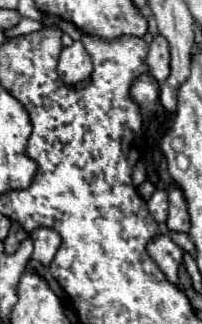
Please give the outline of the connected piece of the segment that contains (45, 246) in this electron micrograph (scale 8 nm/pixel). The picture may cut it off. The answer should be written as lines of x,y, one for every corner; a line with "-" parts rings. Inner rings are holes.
39,227
31,233
31,239
35,245
35,251
31,257
43,265
49,265
61,245
61,235
51,227

